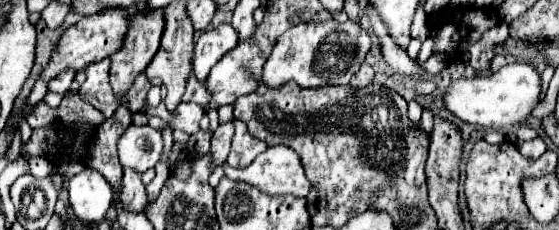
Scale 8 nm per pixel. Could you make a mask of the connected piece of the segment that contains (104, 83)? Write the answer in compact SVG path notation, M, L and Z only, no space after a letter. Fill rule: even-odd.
M106 57L102 61L90 63L86 67L86 77L88 79L80 87L82 99L100 109L104 117L112 117L112 113L118 107L118 99L114 97L110 87L110 59Z

